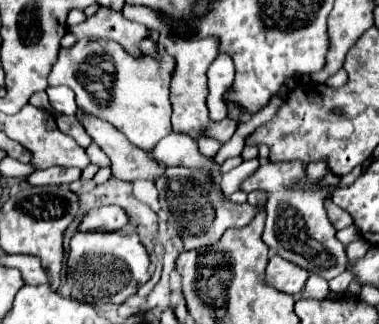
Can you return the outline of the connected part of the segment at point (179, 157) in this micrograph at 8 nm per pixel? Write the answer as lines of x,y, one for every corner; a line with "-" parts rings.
170,133
168,137
164,137
152,151
152,159
156,159
158,163
164,165
184,165
184,167
202,167
206,171
212,173
212,177
220,175
216,163
208,157
202,157
198,153
196,141
190,139
188,135
178,135
178,133

